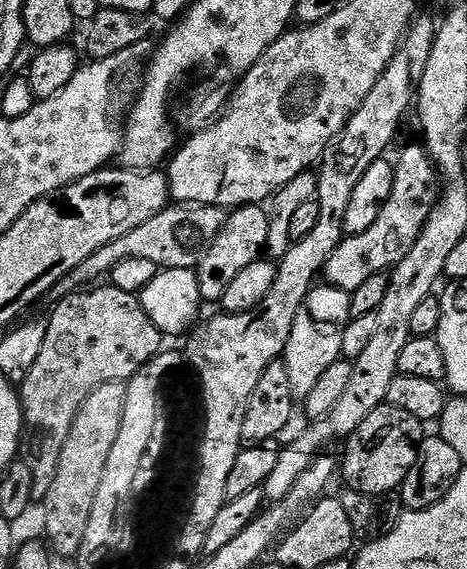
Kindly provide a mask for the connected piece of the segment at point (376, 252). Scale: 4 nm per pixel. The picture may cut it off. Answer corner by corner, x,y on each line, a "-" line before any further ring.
418,143
408,146
399,155
398,161
393,162
393,167
394,182
388,203
384,203
376,223
372,223
368,231
355,237
343,236
326,264
325,284
352,294
372,275
393,270
404,259
404,255
416,247
416,239
420,239
420,231
440,196
440,178
425,148

